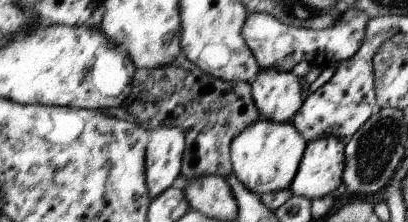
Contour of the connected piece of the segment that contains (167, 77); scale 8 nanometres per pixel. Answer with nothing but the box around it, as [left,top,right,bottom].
[122,54,261,179]

